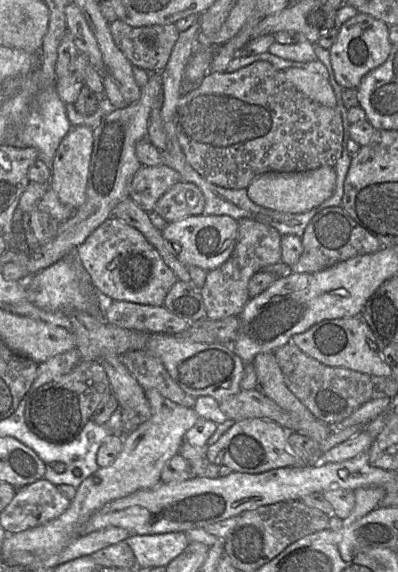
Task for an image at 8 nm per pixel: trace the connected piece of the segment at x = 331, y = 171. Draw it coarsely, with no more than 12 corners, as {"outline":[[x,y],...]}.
{"outline":[[333,166],[267,172],[246,188],[257,205],[303,213],[330,198]]}

